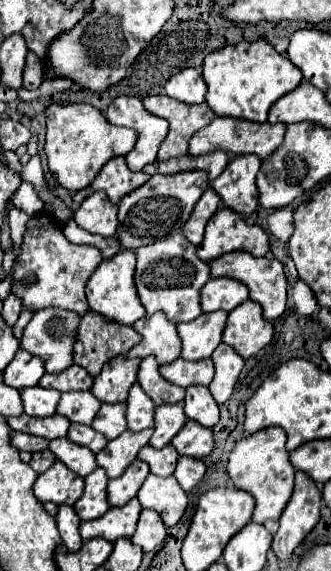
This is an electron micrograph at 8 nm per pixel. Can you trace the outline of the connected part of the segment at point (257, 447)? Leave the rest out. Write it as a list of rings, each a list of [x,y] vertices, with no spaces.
[[[264,428],[252,436],[242,438],[228,460],[228,476],[236,488],[246,490],[256,500],[252,520],[262,524],[266,520],[278,520],[286,508],[294,488],[294,466],[286,450],[286,434],[282,428]]]

